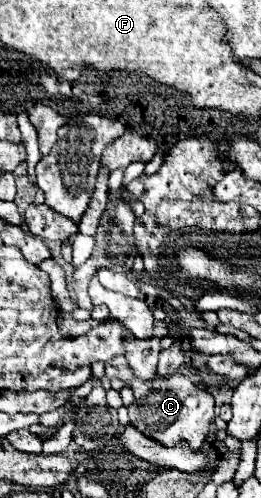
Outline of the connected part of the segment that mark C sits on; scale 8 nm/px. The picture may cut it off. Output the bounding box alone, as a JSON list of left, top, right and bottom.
[106,356,216,450]

